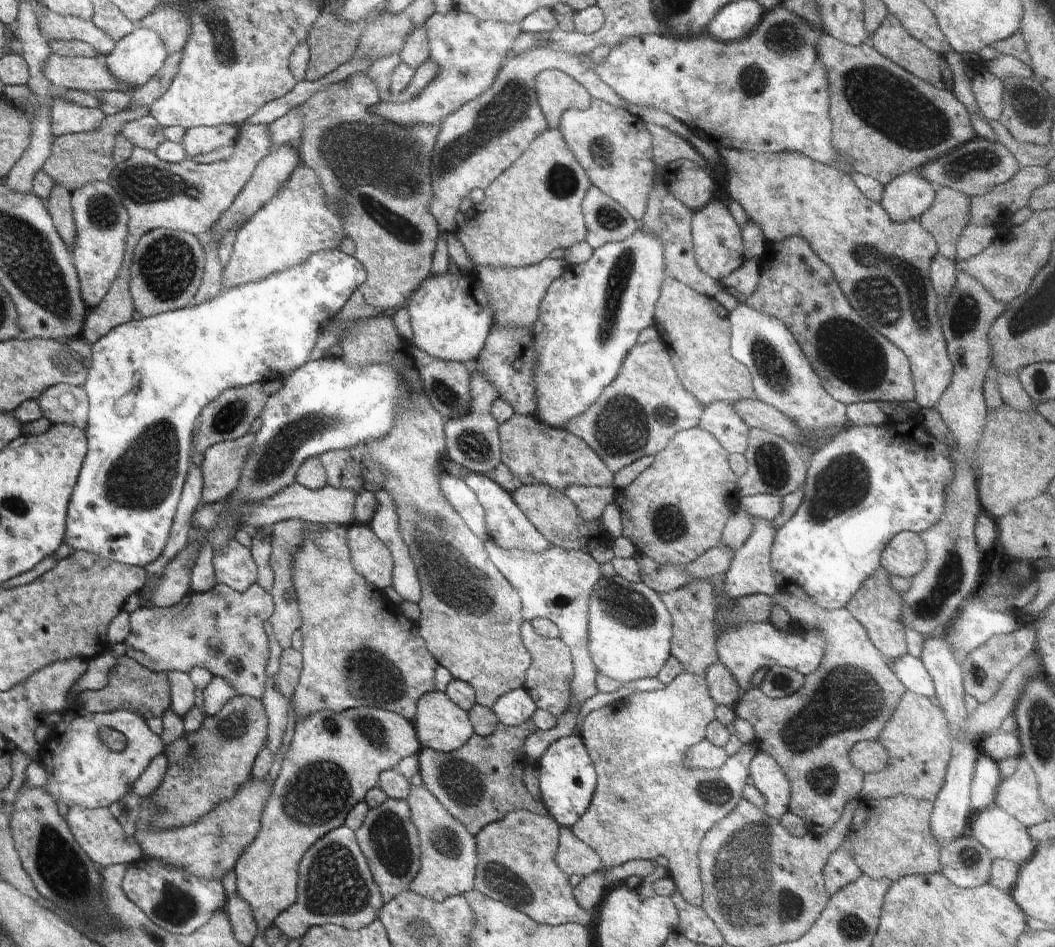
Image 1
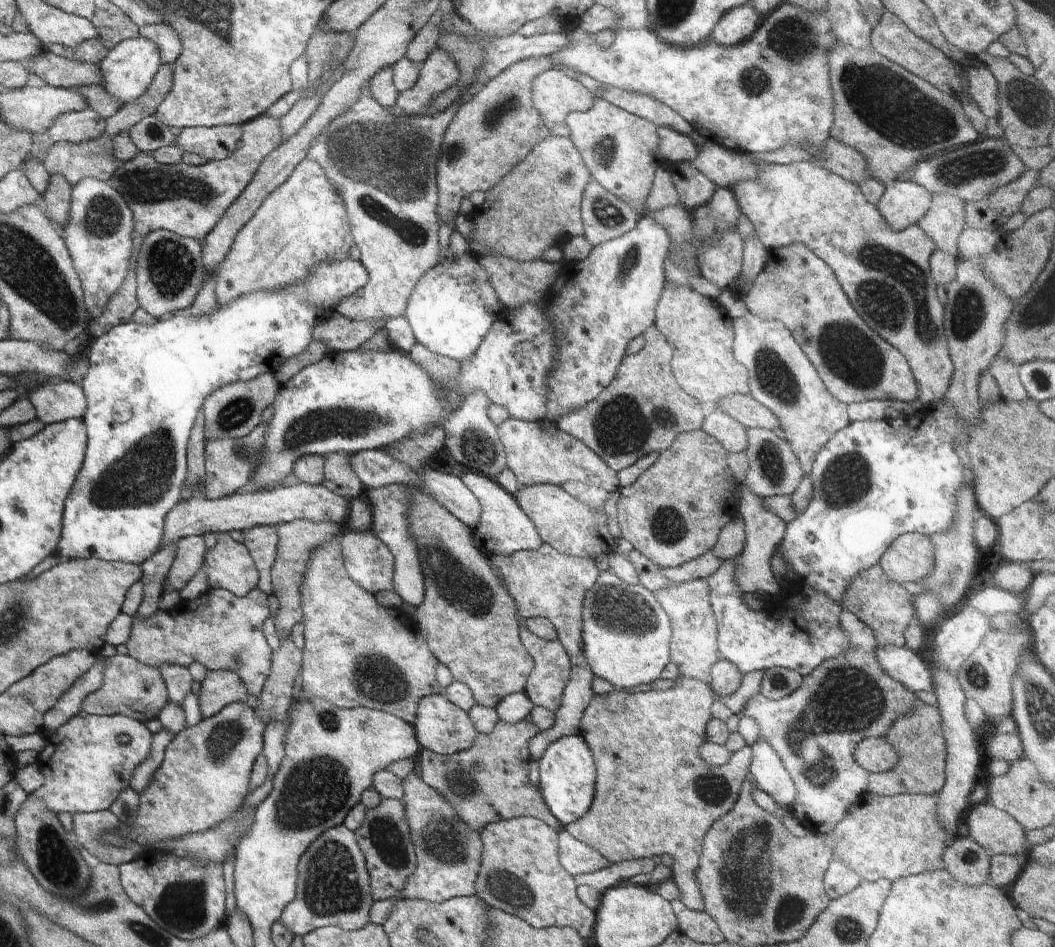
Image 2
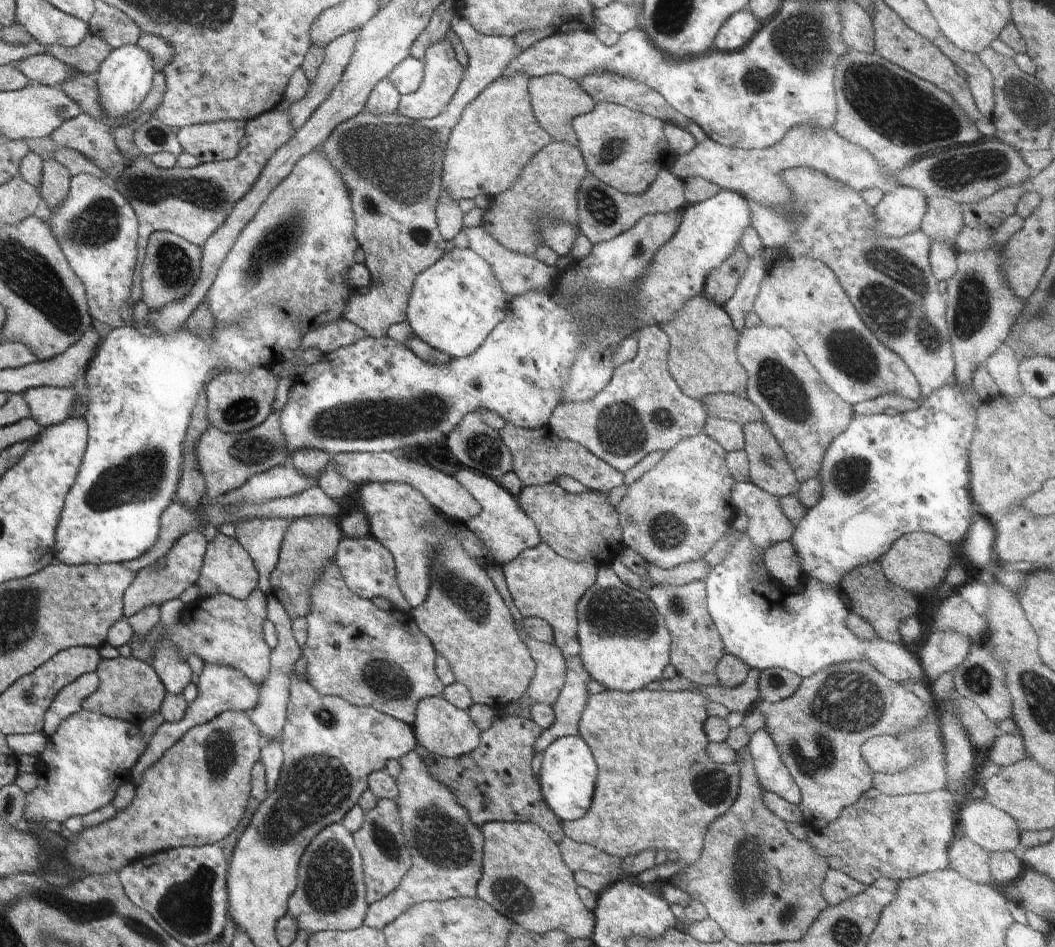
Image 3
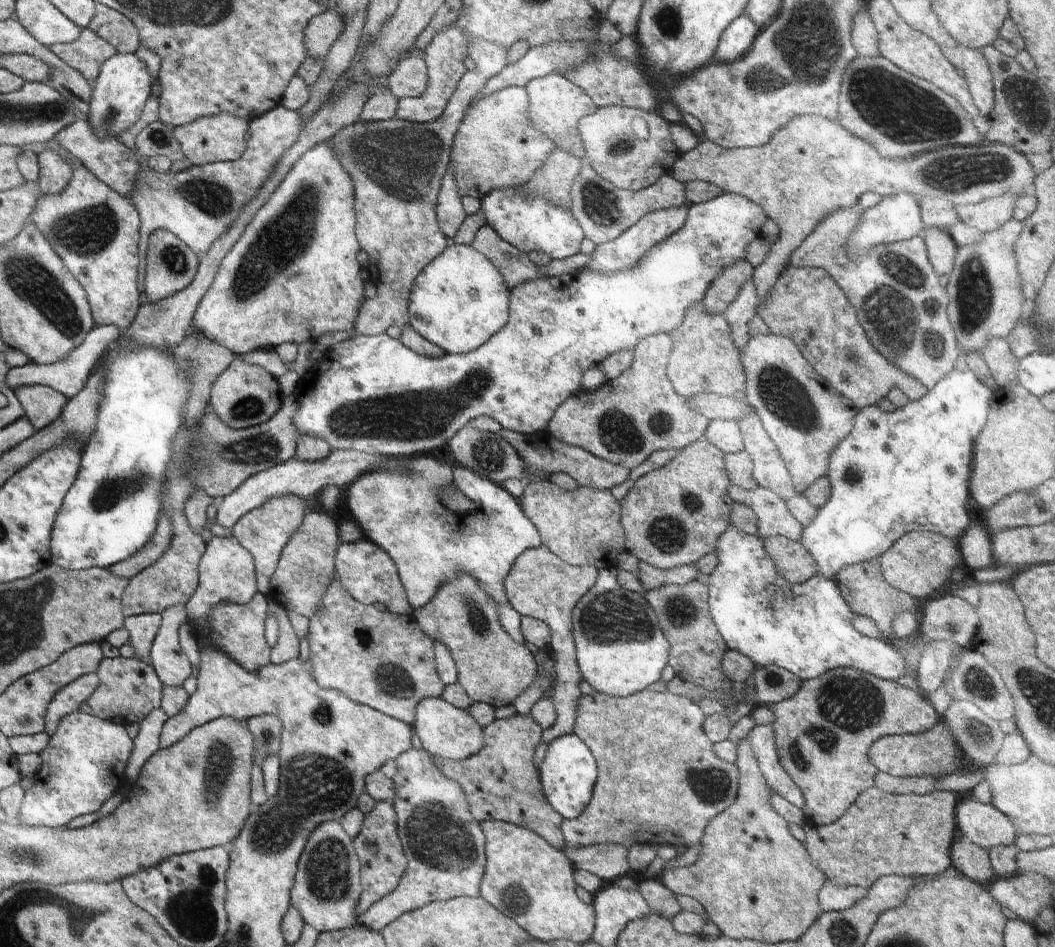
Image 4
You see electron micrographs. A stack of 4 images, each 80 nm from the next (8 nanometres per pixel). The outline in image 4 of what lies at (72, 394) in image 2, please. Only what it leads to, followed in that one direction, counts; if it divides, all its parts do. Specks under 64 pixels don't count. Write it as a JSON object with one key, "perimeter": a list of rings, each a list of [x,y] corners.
{"perimeter":[[[45,385],[20,386],[13,390],[36,431],[43,430],[60,416],[68,398]]]}

